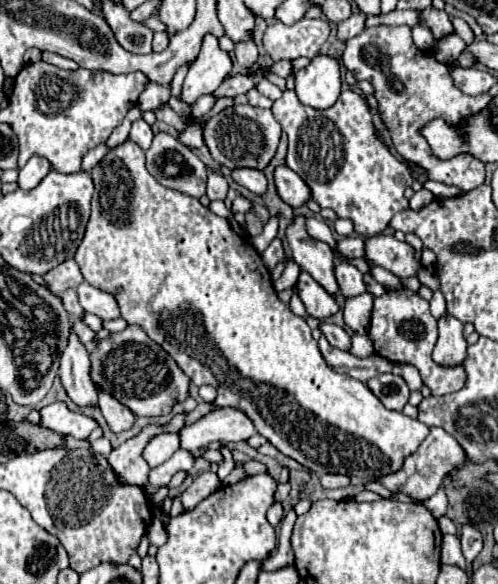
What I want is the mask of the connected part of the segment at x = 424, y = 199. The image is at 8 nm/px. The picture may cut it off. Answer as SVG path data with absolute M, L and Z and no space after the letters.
M423 187L421 191L417 191L417 193L409 199L409 207L411 207L411 209L421 209L421 207L429 205L433 199L435 199L435 195Z

